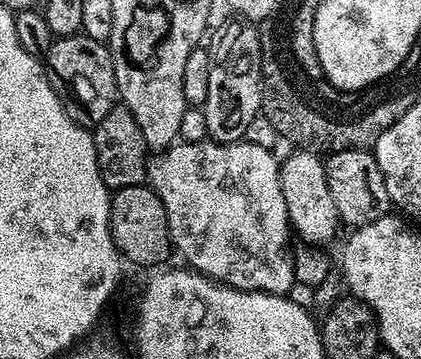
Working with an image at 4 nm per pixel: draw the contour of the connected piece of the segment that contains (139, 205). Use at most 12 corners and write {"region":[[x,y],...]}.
{"region":[[151,184],[112,193],[117,249],[136,265],[173,256],[168,212]]}

